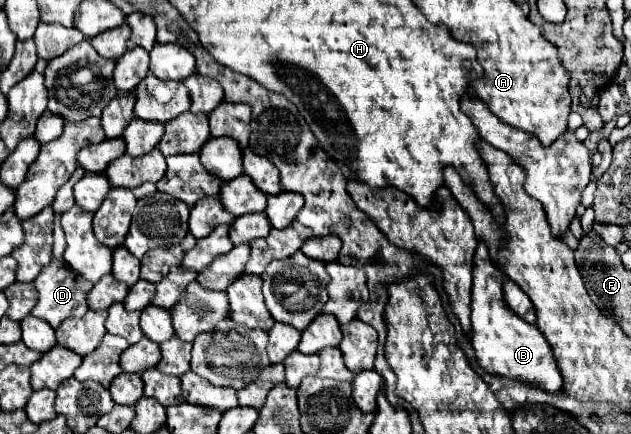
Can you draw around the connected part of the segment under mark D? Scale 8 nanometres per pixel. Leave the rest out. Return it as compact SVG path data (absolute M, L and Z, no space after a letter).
M51 261L47 267L43 267L43 271L37 275L37 279L33 281L35 283L35 289L39 293L39 299L37 299L37 305L33 307L33 315L47 321L53 329L59 327L59 323L67 317L83 317L87 313L87 291L93 287L91 281L83 279L81 275L75 275L75 271L71 271L65 263L59 263L59 261Z

